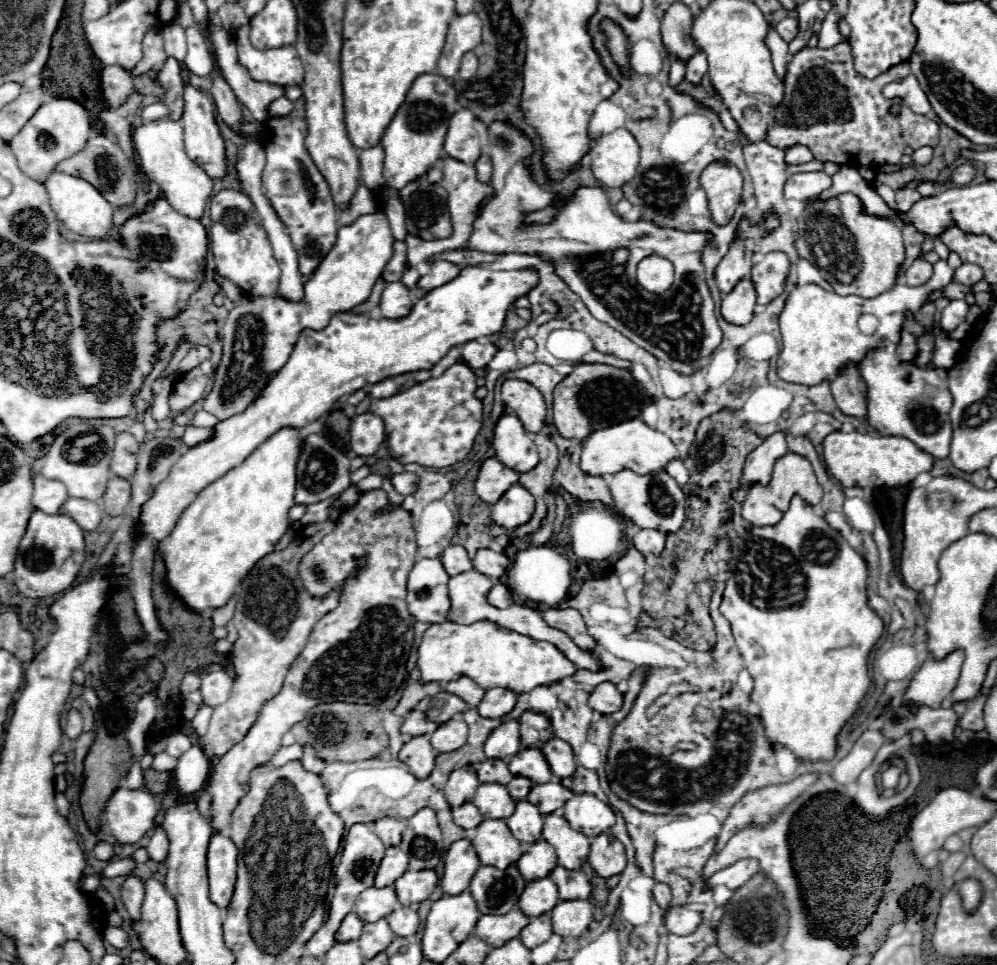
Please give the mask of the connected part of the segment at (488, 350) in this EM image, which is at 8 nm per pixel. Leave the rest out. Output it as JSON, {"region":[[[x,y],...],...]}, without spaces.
{"region":[[[468,341],[462,345],[462,359],[472,367],[486,367],[486,363],[494,357],[498,349],[492,343],[484,343],[484,341]]]}

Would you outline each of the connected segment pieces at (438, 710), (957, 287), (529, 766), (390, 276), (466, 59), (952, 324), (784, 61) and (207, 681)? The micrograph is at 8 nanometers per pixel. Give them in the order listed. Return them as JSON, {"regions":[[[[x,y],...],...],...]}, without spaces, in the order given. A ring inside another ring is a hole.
{"regions":[[[[440,691],[434,697],[426,697],[422,699],[416,709],[424,711],[426,717],[438,725],[446,723],[448,719],[452,719],[454,715],[460,715],[464,709],[468,709],[468,703],[462,701],[460,697],[448,693],[448,691]]],[[[950,283],[944,287],[944,295],[948,299],[964,299],[968,293],[970,293],[970,287],[960,285],[960,283]]],[[[534,747],[520,749],[520,751],[508,761],[508,767],[510,767],[512,775],[528,777],[532,783],[552,781],[552,771],[548,769],[548,763],[544,761],[542,751],[540,751],[540,749],[534,749]]],[[[396,241],[396,243],[394,243],[394,255],[392,255],[390,263],[386,265],[382,277],[384,277],[388,283],[398,281],[398,279],[402,277],[404,269],[406,269],[406,243]]],[[[470,51],[470,53],[466,53],[466,55],[462,57],[462,65],[460,65],[458,77],[460,77],[460,79],[472,79],[472,77],[476,75],[476,69],[478,69],[478,59],[476,59],[476,55]]],[[[950,301],[950,305],[942,311],[942,319],[940,319],[940,327],[944,331],[954,331],[968,313],[968,303],[966,301]]],[[[770,27],[768,37],[766,37],[766,45],[772,51],[772,61],[774,61],[776,75],[784,77],[786,75],[786,65],[788,65],[788,59],[790,59],[790,55],[788,55],[788,43]]],[[[218,669],[218,671],[204,675],[202,685],[200,685],[204,705],[212,705],[212,707],[222,705],[228,699],[232,685],[234,685],[234,679],[230,677],[230,673],[226,669]]]]}

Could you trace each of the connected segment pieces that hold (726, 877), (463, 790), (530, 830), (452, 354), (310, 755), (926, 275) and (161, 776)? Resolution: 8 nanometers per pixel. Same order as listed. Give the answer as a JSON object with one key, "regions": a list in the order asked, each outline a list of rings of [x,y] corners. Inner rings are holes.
{"regions":[[[[740,859],[736,861],[734,865],[726,867],[726,869],[720,869],[718,873],[714,873],[708,881],[706,881],[706,887],[714,887],[718,883],[724,883],[728,885],[730,889],[738,889],[742,887],[750,877],[754,877],[756,873],[760,871],[760,865],[756,859]]],[[[470,765],[456,769],[444,787],[444,795],[450,807],[460,807],[462,803],[472,801],[476,785],[480,785],[480,781],[476,781],[476,771]]],[[[518,801],[516,811],[506,819],[506,825],[510,827],[512,835],[526,847],[532,841],[540,839],[542,829],[542,815],[530,801]]],[[[452,347],[434,367],[432,367],[432,377],[440,377],[448,367],[452,367],[456,361],[460,361],[460,347]]],[[[310,745],[304,747],[304,757],[302,757],[302,765],[306,771],[312,771],[312,773],[318,773],[320,771],[320,759],[316,757],[314,749]]],[[[916,259],[904,273],[904,283],[910,285],[910,287],[918,287],[918,285],[924,285],[928,279],[932,277],[932,265],[924,259]]],[[[154,769],[144,771],[144,783],[146,783],[148,791],[152,791],[152,793],[164,793],[168,789],[168,781],[170,781],[168,773],[156,773]]]]}

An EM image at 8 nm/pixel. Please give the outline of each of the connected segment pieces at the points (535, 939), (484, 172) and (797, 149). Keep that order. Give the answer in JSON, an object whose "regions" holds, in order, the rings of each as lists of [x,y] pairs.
{"regions":[[[[544,913],[544,917],[532,917],[530,923],[520,931],[520,941],[528,949],[534,949],[534,947],[542,945],[550,937],[552,937],[552,923],[550,923],[548,913]]],[[[482,155],[478,161],[476,161],[476,171],[478,171],[478,179],[484,181],[484,183],[490,183],[492,179],[492,161],[488,155]]],[[[794,145],[794,147],[790,147],[790,149],[786,151],[786,161],[788,161],[788,165],[802,165],[802,163],[808,163],[808,161],[812,161],[812,159],[814,159],[814,157],[812,157],[810,149],[804,147],[804,145]]]]}

